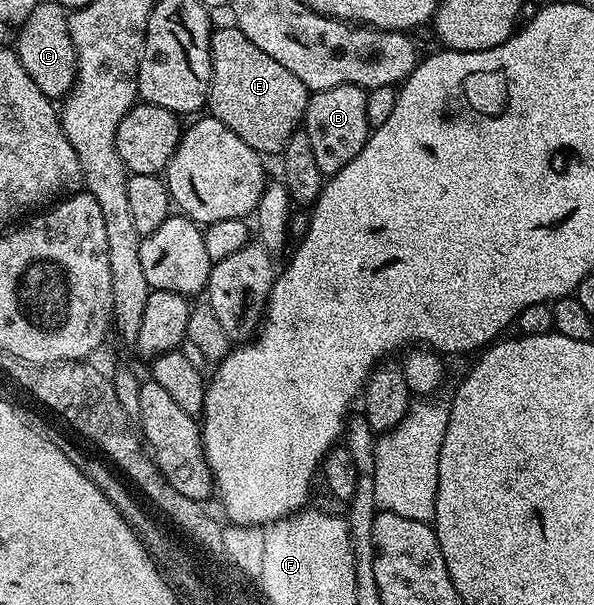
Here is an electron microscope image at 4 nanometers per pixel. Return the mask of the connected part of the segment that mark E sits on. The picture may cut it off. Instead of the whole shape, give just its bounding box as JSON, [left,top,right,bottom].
[207,24,310,155]

